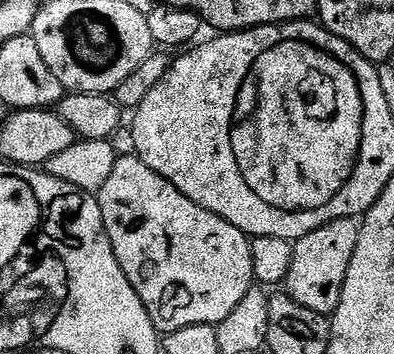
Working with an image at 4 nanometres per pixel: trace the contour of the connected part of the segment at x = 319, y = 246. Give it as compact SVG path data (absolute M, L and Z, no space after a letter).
M352 218L332 220L316 228L316 232L308 232L308 236L294 242L292 266L288 268L284 290L292 300L296 300L296 304L312 308L312 312L333 316L344 292L344 280L348 276L348 264L352 264L352 252L356 252L358 227L359 223Z

